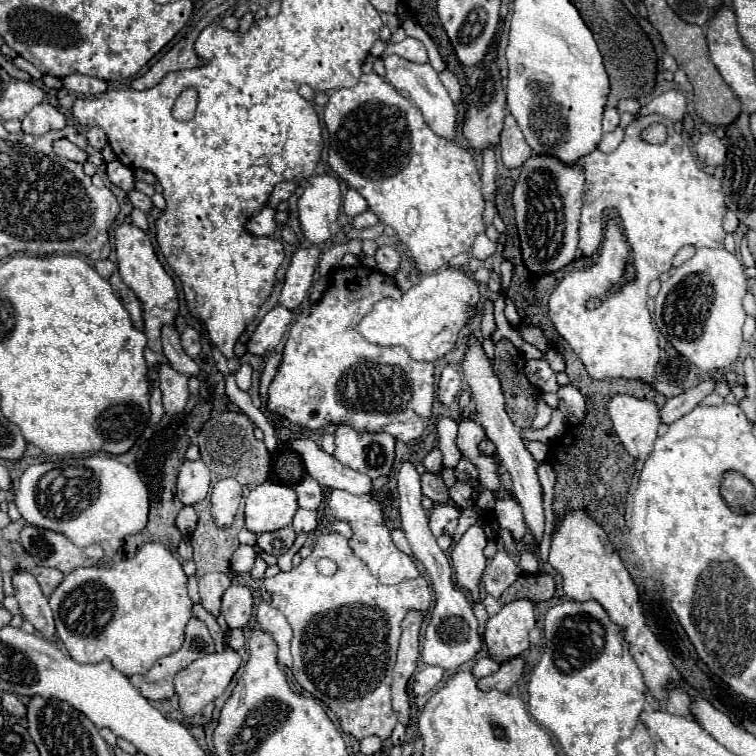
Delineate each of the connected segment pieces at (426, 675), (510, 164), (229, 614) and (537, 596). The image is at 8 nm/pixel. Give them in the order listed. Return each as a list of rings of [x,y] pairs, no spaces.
[[[425,665],[421,671],[415,673],[413,677],[413,691],[417,697],[433,691],[437,687],[437,683],[443,679],[445,671],[441,667],[431,667],[431,665]]]
[[[507,113],[505,123],[503,123],[499,151],[501,151],[503,165],[507,169],[521,167],[523,161],[527,161],[527,157],[531,157],[531,147],[527,145],[525,137],[523,137],[521,129],[517,127],[517,123],[515,123],[515,119],[513,119],[511,113]]]
[[[233,583],[221,599],[221,613],[225,615],[225,621],[231,629],[247,627],[253,615],[253,597],[251,591],[243,585]]]
[[[523,573],[511,587],[505,589],[505,593],[499,599],[505,605],[517,599],[539,603],[539,601],[551,599],[553,593],[555,593],[555,579],[549,573],[539,573],[539,575]]]

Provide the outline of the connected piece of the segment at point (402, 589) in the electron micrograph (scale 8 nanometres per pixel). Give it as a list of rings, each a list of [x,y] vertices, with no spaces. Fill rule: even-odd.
[[[327,533],[317,539],[313,553],[307,559],[303,559],[299,567],[293,567],[289,573],[279,573],[271,579],[265,579],[263,585],[271,593],[271,605],[279,609],[293,627],[291,671],[297,683],[337,715],[339,725],[347,735],[353,735],[359,741],[371,735],[377,735],[381,741],[389,739],[393,727],[397,725],[397,717],[391,709],[389,687],[401,637],[401,621],[409,611],[429,611],[433,601],[429,581],[425,577],[417,577],[405,579],[397,585],[383,585],[369,573],[367,565],[353,553],[343,535]],[[321,557],[329,557],[337,563],[335,575],[325,577],[317,571],[315,561]]]

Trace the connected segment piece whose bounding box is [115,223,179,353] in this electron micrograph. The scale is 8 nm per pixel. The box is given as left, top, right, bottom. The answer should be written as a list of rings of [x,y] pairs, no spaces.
[[[123,223],[115,229],[115,255],[117,255],[117,267],[119,267],[119,275],[121,275],[123,283],[129,285],[143,303],[147,347],[155,353],[161,353],[161,337],[159,337],[161,325],[165,325],[165,323],[173,325],[177,309],[179,309],[173,279],[165,273],[163,265],[157,261],[157,255],[153,251],[149,237],[133,223]]]

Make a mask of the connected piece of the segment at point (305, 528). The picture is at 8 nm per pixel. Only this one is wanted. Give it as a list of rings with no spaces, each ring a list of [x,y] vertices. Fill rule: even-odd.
[[[297,509],[293,517],[293,529],[297,535],[301,533],[311,533],[319,525],[319,513],[317,511],[307,511],[307,509]]]

